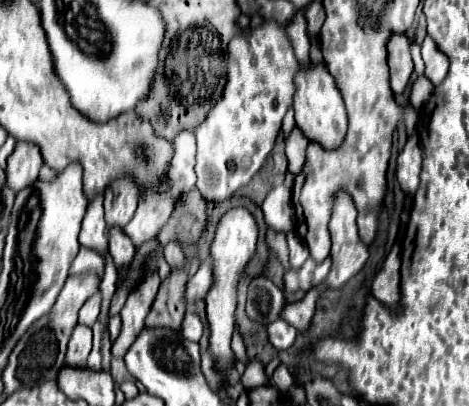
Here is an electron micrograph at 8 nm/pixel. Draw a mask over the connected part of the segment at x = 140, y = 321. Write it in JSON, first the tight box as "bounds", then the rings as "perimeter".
{"bounds":[113,269,159,357],"perimeter":[[[153,269],[127,297],[125,307],[121,309],[121,317],[123,317],[123,327],[119,337],[113,343],[113,357],[123,357],[125,349],[129,349],[129,345],[137,339],[137,333],[143,329],[145,325],[145,317],[153,305],[153,299],[157,295],[159,289],[159,271]]]}

